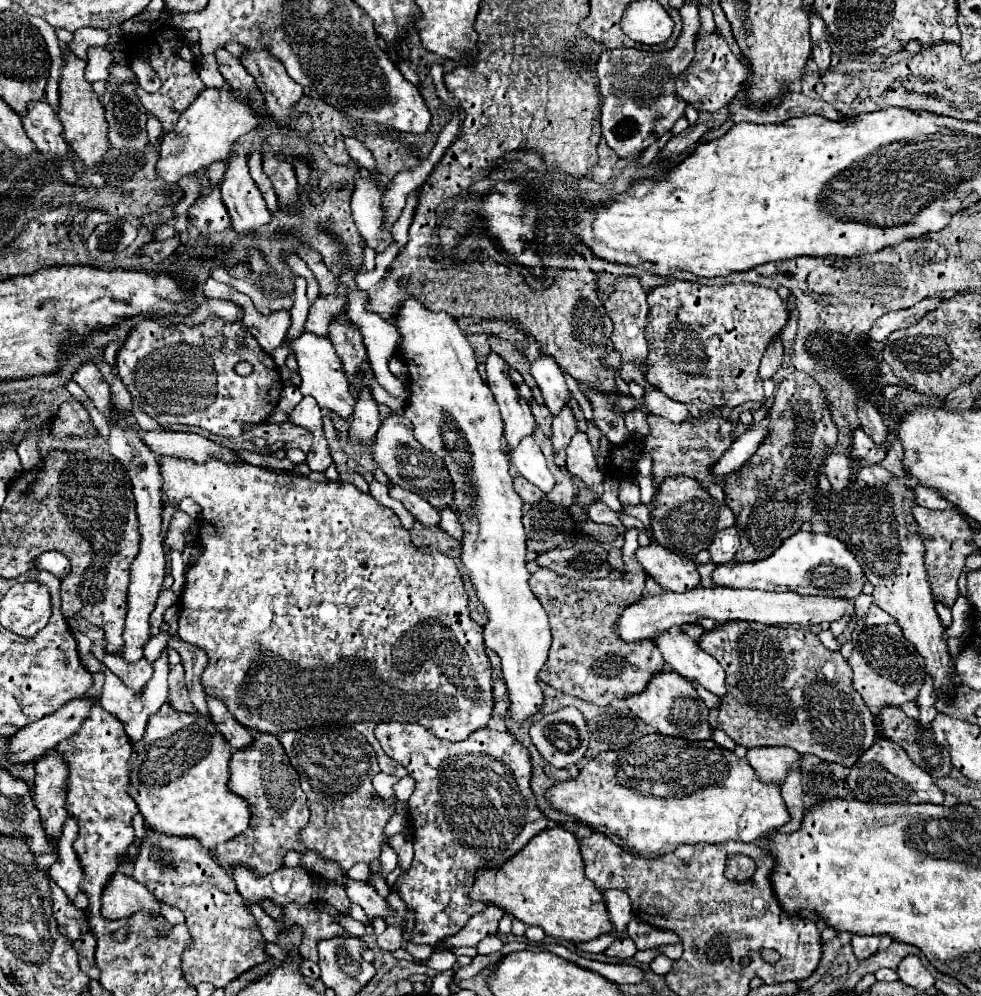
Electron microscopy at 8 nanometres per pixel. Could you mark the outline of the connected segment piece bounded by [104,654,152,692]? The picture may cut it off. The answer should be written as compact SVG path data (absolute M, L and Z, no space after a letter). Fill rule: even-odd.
M106 654L104 664L134 692L140 692L144 688L144 684L152 678L152 664L148 664L144 658L140 662L130 664L130 662L124 662L124 658L120 658L120 656Z

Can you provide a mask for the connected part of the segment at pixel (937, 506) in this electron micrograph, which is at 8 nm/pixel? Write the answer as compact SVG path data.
M922 484L914 486L914 494L916 494L916 504L924 506L924 508L934 508L934 510L946 510L952 508L944 498L940 498L940 494L932 488L926 488Z

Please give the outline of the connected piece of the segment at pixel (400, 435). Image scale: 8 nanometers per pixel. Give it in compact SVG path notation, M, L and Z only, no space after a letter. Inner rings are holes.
M400 414L388 416L376 434L376 442L368 444L368 448L374 456L374 460L378 462L378 466L386 472L386 476L394 484L400 484L402 488L412 490L414 494L420 494L436 510L450 508L452 512L458 512L454 508L456 506L454 504L454 486L452 486L452 480L450 480L450 474L448 474L444 462L436 454L432 454L424 446L420 446L420 442L416 442L416 438L412 436L410 422L404 424L404 416L400 416Z

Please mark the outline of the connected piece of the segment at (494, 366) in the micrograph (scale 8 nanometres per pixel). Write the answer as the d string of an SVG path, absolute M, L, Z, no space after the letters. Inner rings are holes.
M494 352L486 360L488 386L500 406L500 414L504 420L504 438L508 442L508 450L514 450L522 438L534 434L536 420L532 416L530 404L526 400L520 400L518 388L508 378L506 366L506 360Z

